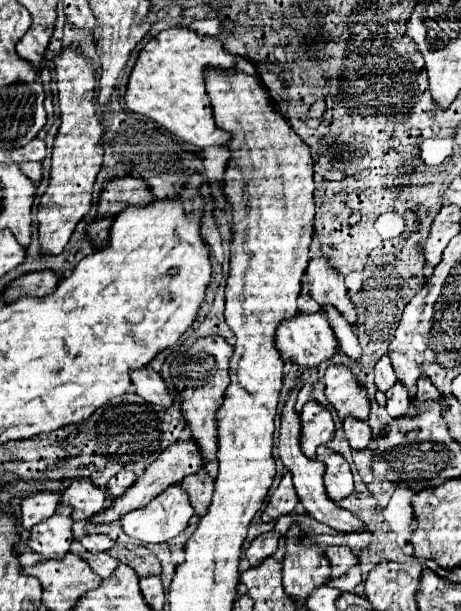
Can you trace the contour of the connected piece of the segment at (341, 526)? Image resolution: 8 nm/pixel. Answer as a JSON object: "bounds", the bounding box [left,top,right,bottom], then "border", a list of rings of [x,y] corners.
{"bounds":[278,389,364,533],"border":[[[294,389],[294,391],[288,395],[288,403],[286,403],[284,413],[282,413],[282,425],[280,425],[280,435],[278,435],[278,453],[280,453],[280,459],[282,459],[284,467],[292,473],[294,487],[296,487],[296,493],[298,493],[298,497],[300,497],[300,503],[302,503],[304,511],[306,511],[308,515],[312,515],[318,523],[330,525],[332,529],[336,529],[336,531],[340,531],[340,533],[364,531],[364,523],[360,523],[360,519],[356,519],[350,511],[340,509],[332,499],[328,499],[328,495],[326,495],[326,491],[324,491],[324,485],[322,485],[324,463],[320,463],[318,459],[308,459],[306,455],[302,455],[302,451],[300,451],[300,417],[298,417],[298,413],[294,411],[296,395],[298,395],[298,389]]]}

